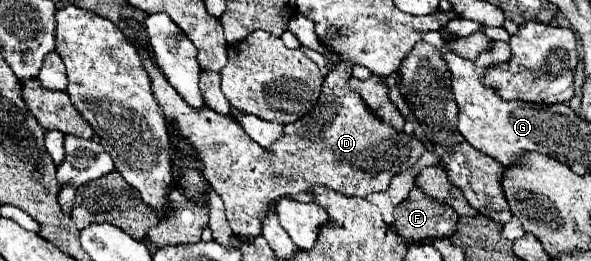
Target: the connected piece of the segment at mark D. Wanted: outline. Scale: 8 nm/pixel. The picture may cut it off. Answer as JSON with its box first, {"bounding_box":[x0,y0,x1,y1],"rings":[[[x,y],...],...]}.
{"bounding_box":[138,46,424,236],"rings":[[[142,46],[138,52],[152,80],[152,92],[162,114],[168,120],[176,120],[180,134],[196,146],[198,160],[204,164],[204,174],[212,184],[212,190],[224,200],[226,218],[236,236],[258,236],[260,214],[264,214],[268,202],[280,196],[310,192],[314,184],[324,184],[340,194],[360,198],[382,192],[388,188],[394,174],[408,170],[424,152],[424,144],[416,136],[396,132],[386,122],[372,118],[372,112],[366,110],[362,98],[348,86],[350,70],[346,66],[336,66],[324,78],[316,106],[298,122],[284,124],[282,138],[272,144],[272,152],[266,152],[234,118],[218,114],[208,106],[192,110],[148,58],[148,52]]]}

